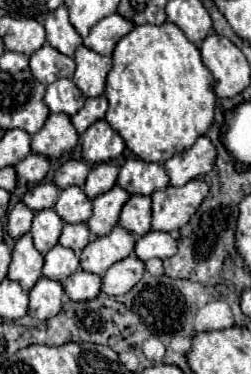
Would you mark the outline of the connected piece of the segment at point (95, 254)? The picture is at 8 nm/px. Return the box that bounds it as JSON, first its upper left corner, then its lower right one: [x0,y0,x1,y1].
[81,224,135,276]

